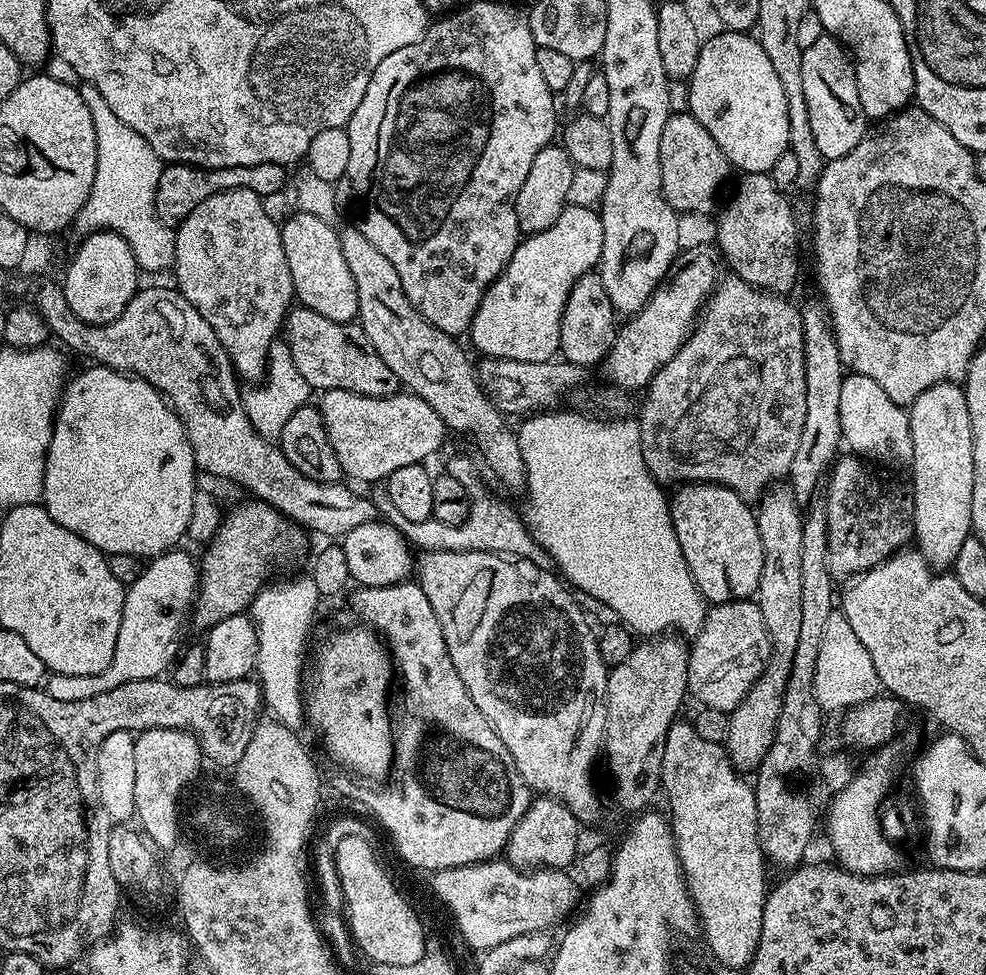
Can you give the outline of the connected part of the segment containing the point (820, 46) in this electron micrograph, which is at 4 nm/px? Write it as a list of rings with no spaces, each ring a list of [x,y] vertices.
[[[823,35],[809,48],[802,51],[802,94],[806,94],[806,110],[810,112],[810,130],[814,130],[814,142],[822,150],[825,161],[850,154],[854,146],[866,135],[860,129],[864,115],[858,98],[858,82],[854,60],[843,44],[831,35]]]

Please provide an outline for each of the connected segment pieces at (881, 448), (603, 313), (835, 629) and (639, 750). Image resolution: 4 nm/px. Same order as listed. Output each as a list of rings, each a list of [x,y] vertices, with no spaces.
[[[847,373],[842,382],[841,403],[839,407],[841,439],[847,447],[848,445],[851,447],[849,449],[855,455],[880,462],[911,463],[913,438],[910,433],[908,412],[894,402],[878,382],[865,375]]]
[[[599,271],[582,274],[582,278],[574,282],[562,310],[559,355],[569,364],[576,364],[585,370],[591,369],[591,364],[599,365],[608,357],[616,341],[617,331],[618,313],[610,302],[610,294],[606,294],[606,286],[602,283]]]
[[[833,611],[830,622],[826,622],[826,634],[822,634],[822,646],[818,650],[818,666],[814,670],[814,694],[821,709],[825,713],[851,710],[864,704],[867,700],[875,700],[881,695],[878,670],[874,670],[874,662],[870,662],[870,650],[858,642],[858,634],[854,634],[850,622],[846,622],[843,611]]]
[[[676,634],[641,639],[633,647],[630,658],[608,673],[608,721],[604,727],[602,752],[605,757],[608,755],[608,772],[612,775],[616,804],[624,812],[636,814],[647,809],[656,792],[658,796],[661,791],[660,771],[666,734],[681,715],[680,703],[684,696],[686,700],[689,695],[689,647],[683,642]]]

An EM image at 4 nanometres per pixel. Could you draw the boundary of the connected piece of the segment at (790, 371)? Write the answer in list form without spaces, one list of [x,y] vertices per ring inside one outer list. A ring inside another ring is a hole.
[[[735,274],[725,275],[713,289],[711,297],[704,306],[696,327],[692,329],[688,340],[674,354],[666,365],[659,368],[645,391],[646,398],[642,412],[638,415],[640,425],[640,441],[642,442],[642,456],[658,484],[662,486],[679,486],[683,483],[710,483],[725,486],[726,480],[722,472],[726,466],[726,458],[744,454],[746,458],[762,458],[770,464],[776,482],[787,477],[790,463],[794,460],[795,451],[798,450],[799,439],[802,438],[803,423],[806,422],[806,374],[805,374],[805,334],[802,330],[801,311],[790,302],[788,298],[779,293],[767,292],[764,289],[750,286],[744,279]]]

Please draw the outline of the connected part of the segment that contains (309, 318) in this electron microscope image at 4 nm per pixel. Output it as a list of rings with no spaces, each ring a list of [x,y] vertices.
[[[296,306],[289,311],[286,317],[286,343],[290,354],[294,358],[294,366],[298,366],[298,374],[306,378],[309,389],[316,390],[350,390],[354,394],[382,398],[394,396],[401,391],[402,385],[399,378],[378,358],[374,346],[368,344],[366,334],[360,328],[359,323],[343,324],[342,322],[330,322],[330,318],[322,318],[314,310],[303,306]]]

